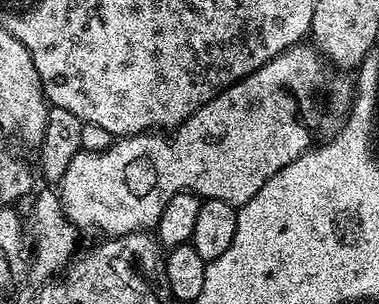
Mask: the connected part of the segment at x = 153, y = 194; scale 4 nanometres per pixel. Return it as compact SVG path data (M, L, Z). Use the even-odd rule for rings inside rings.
M301 42L295 44L292 48L287 48L282 54L270 58L270 62L266 62L266 66L254 70L254 74L250 74L246 78L242 78L238 82L229 84L228 87L222 89L218 95L210 98L210 102L206 102L198 110L194 110L194 114L190 114L190 118L186 118L181 122L171 135L141 134L138 136L126 136L113 139L112 145L101 152L85 152L81 150L78 154L74 154L74 158L70 158L70 166L66 166L66 174L58 182L60 204L64 207L68 221L71 224L75 224L77 229L93 228L96 232L105 232L103 235L108 238L125 236L131 232L139 232L141 230L155 229L166 202L170 202L170 198L174 198L174 194L179 192L194 192L204 200L221 200L233 206L245 204L250 202L250 198L254 198L254 194L258 194L258 190L262 190L262 186L266 186L266 182L270 182L270 178L274 178L274 174L278 174L278 170L290 166L290 162L294 162L294 158L298 158L303 152L313 147L318 138L321 141L331 140L332 137L340 132L340 127L344 125L345 120L348 119L348 112L352 109L353 95L354 80L347 71L329 63L325 57L316 51L311 43Z

